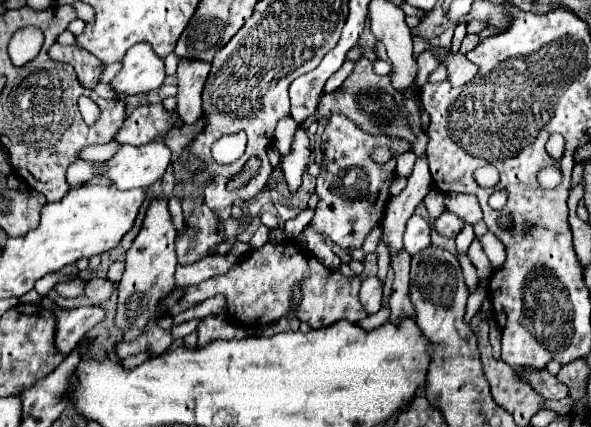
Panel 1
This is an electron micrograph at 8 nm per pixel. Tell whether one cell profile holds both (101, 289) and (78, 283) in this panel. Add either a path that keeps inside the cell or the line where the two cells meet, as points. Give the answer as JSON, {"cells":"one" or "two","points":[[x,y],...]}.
{"cells":"two","points":[[53,290],[59,296],[61,296],[61,298],[77,299],[79,296],[84,295],[88,281]]}

